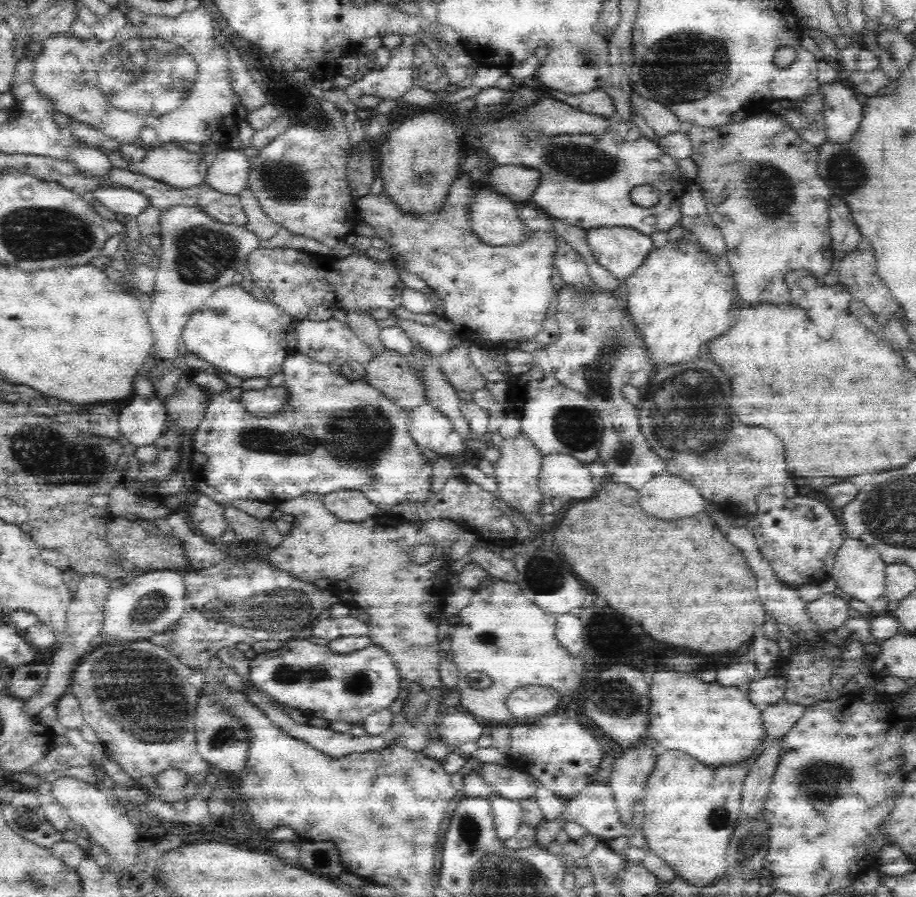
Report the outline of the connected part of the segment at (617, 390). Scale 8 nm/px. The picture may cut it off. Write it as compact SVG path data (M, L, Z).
M594 280L583 291L574 281L564 281L555 301L562 336L543 350L533 351L532 365L537 364L558 382L590 400L603 424L598 460L606 466L610 481L640 490L647 480L669 472L669 460L654 452L640 428L639 408L622 394L632 374L653 366L649 344L630 311L629 295L625 289L610 291L600 287Z

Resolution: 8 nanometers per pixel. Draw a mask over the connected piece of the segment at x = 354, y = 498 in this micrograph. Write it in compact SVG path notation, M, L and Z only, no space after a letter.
M356 489L326 493L321 495L321 501L332 515L349 523L364 522L382 512L380 506L372 504L363 491Z

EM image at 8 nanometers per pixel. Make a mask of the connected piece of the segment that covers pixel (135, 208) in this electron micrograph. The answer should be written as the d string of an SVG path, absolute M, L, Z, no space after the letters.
M104 188L104 190L98 190L94 193L101 202L102 209L110 215L130 215L135 218L148 204L143 196L127 188Z

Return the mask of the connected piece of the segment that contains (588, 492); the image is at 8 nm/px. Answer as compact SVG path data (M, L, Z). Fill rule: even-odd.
M569 454L544 455L537 481L540 492L554 498L590 498L597 490L587 463Z

